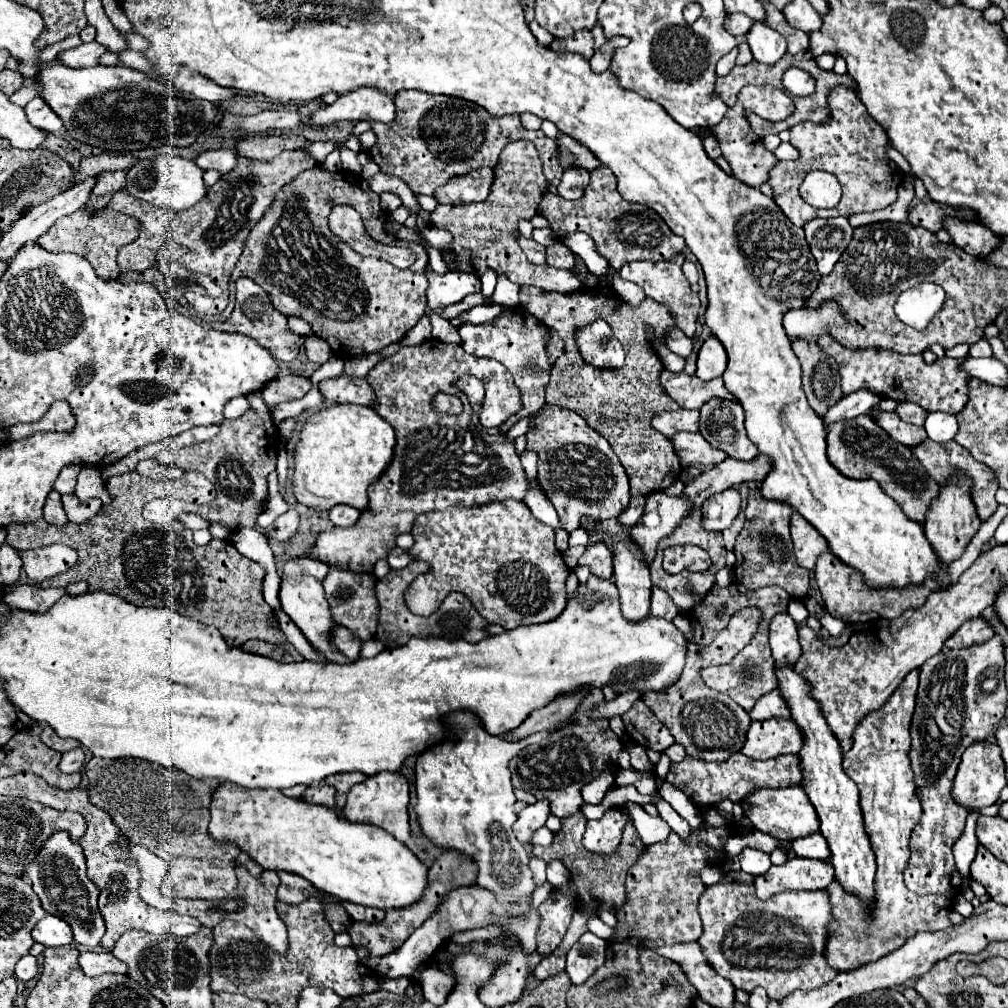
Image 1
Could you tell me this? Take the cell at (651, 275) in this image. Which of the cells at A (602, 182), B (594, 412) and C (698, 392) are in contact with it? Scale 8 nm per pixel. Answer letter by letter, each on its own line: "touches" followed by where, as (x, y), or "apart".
A: touches (648, 261)
B: touches (664, 306)
C: apart

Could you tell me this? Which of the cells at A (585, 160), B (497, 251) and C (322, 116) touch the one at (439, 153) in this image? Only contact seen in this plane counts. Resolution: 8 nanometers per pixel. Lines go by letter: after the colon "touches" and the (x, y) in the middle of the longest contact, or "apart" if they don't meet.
A: touches (559, 155)
B: touches (536, 150)
C: touches (392, 119)

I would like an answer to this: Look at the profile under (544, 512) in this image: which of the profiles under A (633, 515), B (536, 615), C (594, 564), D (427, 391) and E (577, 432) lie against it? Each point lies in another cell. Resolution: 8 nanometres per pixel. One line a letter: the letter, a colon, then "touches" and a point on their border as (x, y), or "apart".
A: apart
B: touches (536, 517)
C: apart
D: touches (527, 492)
E: touches (556, 511)

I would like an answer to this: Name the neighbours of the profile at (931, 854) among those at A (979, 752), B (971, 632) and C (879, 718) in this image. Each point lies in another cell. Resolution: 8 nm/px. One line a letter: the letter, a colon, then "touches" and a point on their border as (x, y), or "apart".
A: touches (955, 774)
B: touches (970, 645)
C: touches (921, 802)

